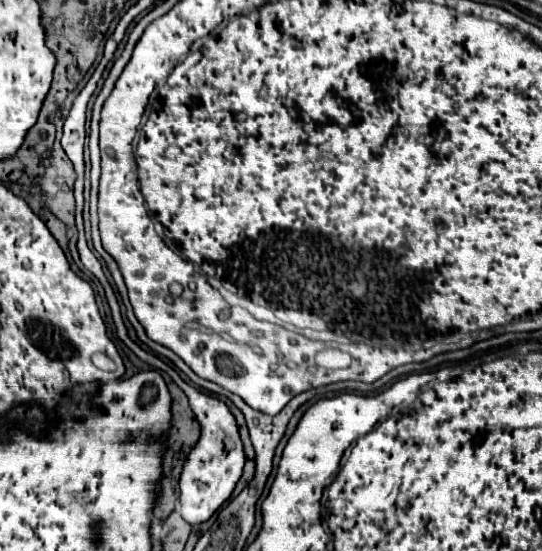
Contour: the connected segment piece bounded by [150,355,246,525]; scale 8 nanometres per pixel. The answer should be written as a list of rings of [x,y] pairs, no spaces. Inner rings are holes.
[[[152,355],[150,365],[166,371],[172,377],[172,381],[186,393],[186,397],[190,399],[190,407],[196,415],[196,421],[200,423],[200,439],[194,445],[194,449],[188,453],[184,467],[182,467],[182,475],[180,475],[180,493],[182,493],[180,495],[180,515],[190,525],[198,525],[198,523],[204,523],[206,519],[210,519],[212,513],[230,497],[236,481],[242,475],[246,457],[244,457],[238,425],[224,401],[220,401],[218,397],[210,397],[210,395],[194,389],[186,381],[182,381],[180,375],[174,371],[174,367],[164,363],[156,355]]]

